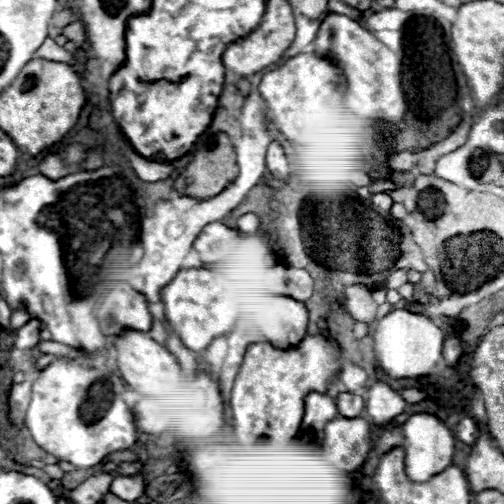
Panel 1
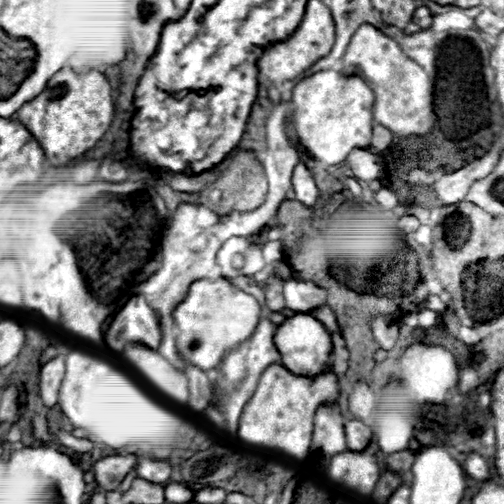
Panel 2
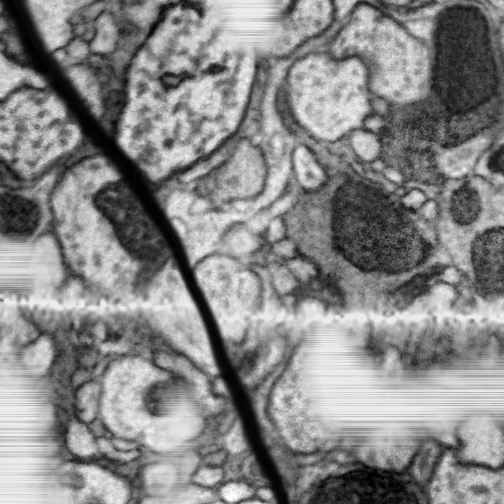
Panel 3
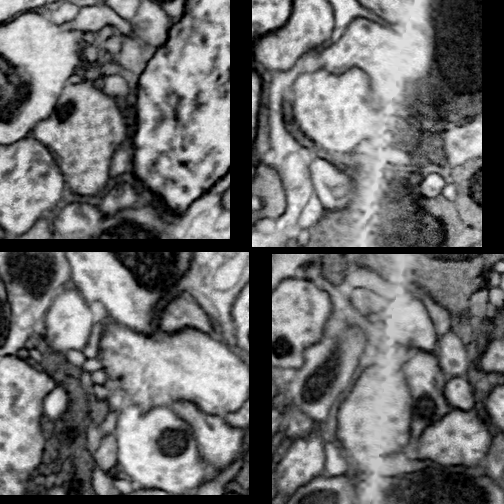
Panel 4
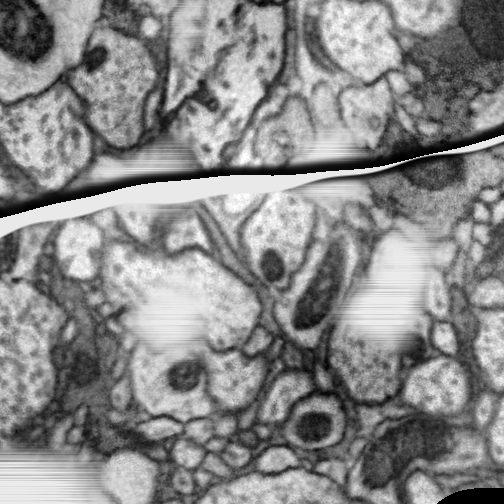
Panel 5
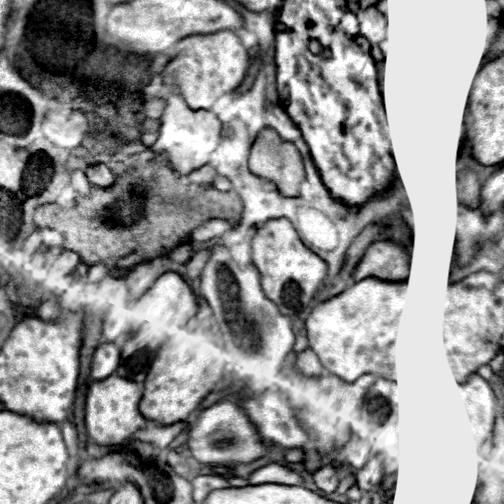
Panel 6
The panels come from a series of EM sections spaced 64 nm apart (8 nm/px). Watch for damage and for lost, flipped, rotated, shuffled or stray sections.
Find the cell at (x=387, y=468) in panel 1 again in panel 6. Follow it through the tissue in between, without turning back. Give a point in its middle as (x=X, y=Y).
(x=17, y=466)

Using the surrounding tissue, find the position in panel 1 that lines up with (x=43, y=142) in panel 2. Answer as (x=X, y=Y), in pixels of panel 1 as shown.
(x=15, y=138)

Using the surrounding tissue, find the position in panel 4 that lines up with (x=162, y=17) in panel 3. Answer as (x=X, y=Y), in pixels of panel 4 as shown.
(x=163, y=38)

